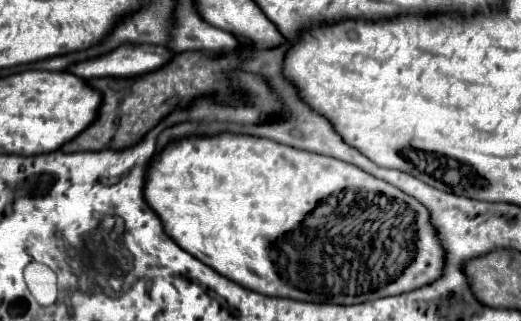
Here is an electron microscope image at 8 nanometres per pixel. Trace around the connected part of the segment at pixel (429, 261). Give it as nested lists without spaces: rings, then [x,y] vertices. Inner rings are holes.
[[[222,133],[222,135],[216,135],[216,137],[190,137],[190,139],[186,139],[186,141],[176,141],[176,143],[170,143],[170,145],[164,149],[164,153],[160,153],[158,157],[154,157],[154,161],[152,161],[150,169],[148,169],[148,179],[146,179],[146,189],[144,189],[144,195],[146,195],[146,201],[148,201],[148,203],[152,203],[152,209],[160,215],[160,219],[162,219],[162,223],[164,223],[164,231],[166,231],[172,239],[176,239],[176,243],[178,243],[184,251],[188,251],[190,255],[194,255],[196,259],[200,259],[202,263],[206,263],[208,267],[212,267],[214,271],[218,271],[220,275],[224,275],[224,277],[228,277],[228,279],[232,279],[232,281],[240,283],[242,287],[248,287],[250,291],[260,291],[262,295],[272,295],[272,297],[290,297],[290,299],[296,299],[296,301],[312,301],[312,303],[356,305],[356,303],[374,301],[374,299],[380,299],[380,297],[390,297],[390,295],[408,293],[408,291],[414,291],[414,289],[418,289],[418,287],[430,285],[430,283],[434,283],[438,277],[442,277],[442,271],[444,271],[444,265],[446,265],[446,251],[444,251],[444,247],[442,247],[442,243],[440,243],[440,239],[438,239],[438,233],[436,233],[436,229],[434,229],[434,225],[432,225],[432,221],[430,221],[430,211],[428,211],[428,209],[426,209],[420,201],[416,201],[414,197],[406,195],[406,193],[404,193],[404,191],[400,191],[398,187],[390,185],[388,181],[382,181],[382,179],[378,179],[378,177],[368,175],[366,171],[358,169],[356,165],[350,165],[350,163],[338,161],[338,159],[332,159],[332,157],[316,155],[316,153],[310,153],[310,151],[292,149],[292,147],[288,147],[288,145],[274,143],[272,139],[260,139],[260,137],[248,137],[248,135],[230,135],[230,133]],[[332,191],[344,191],[344,193],[340,193],[340,195],[336,195],[336,197],[330,197],[330,199],[328,199],[328,195],[332,195]],[[320,199],[328,199],[328,201],[316,209],[316,203],[320,203]]]

